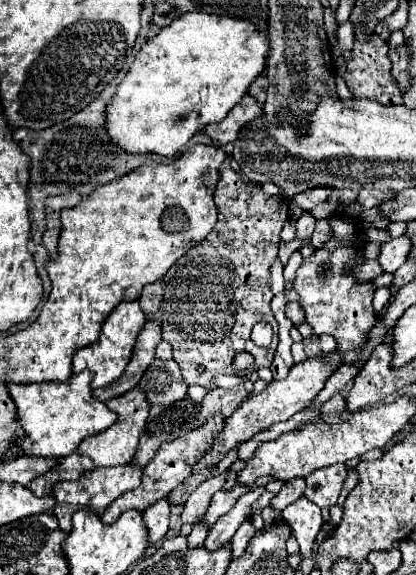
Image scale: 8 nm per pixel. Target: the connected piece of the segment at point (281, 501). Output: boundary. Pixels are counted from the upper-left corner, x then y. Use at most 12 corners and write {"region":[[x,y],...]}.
{"region":[[292,479],[272,499],[270,507],[284,511],[304,491],[304,479]]}

